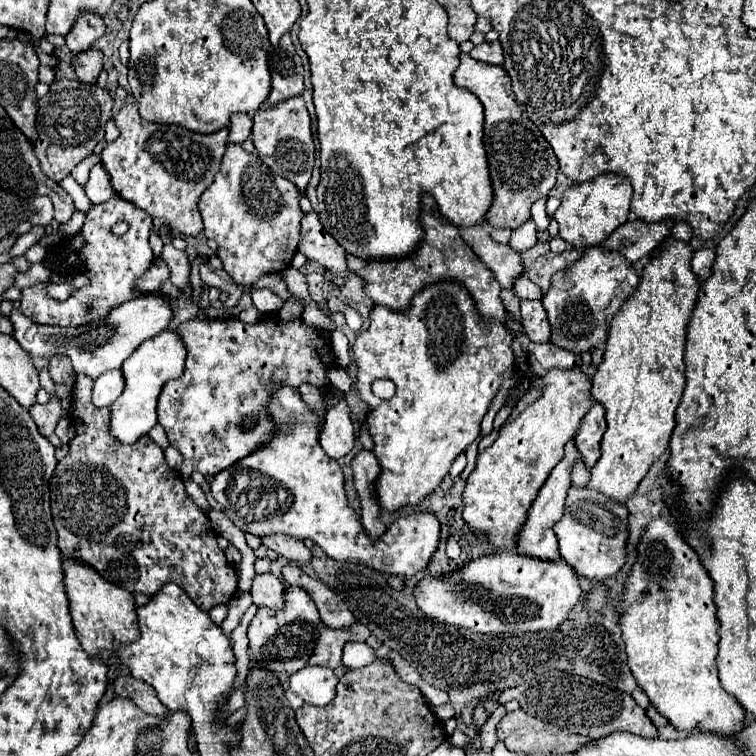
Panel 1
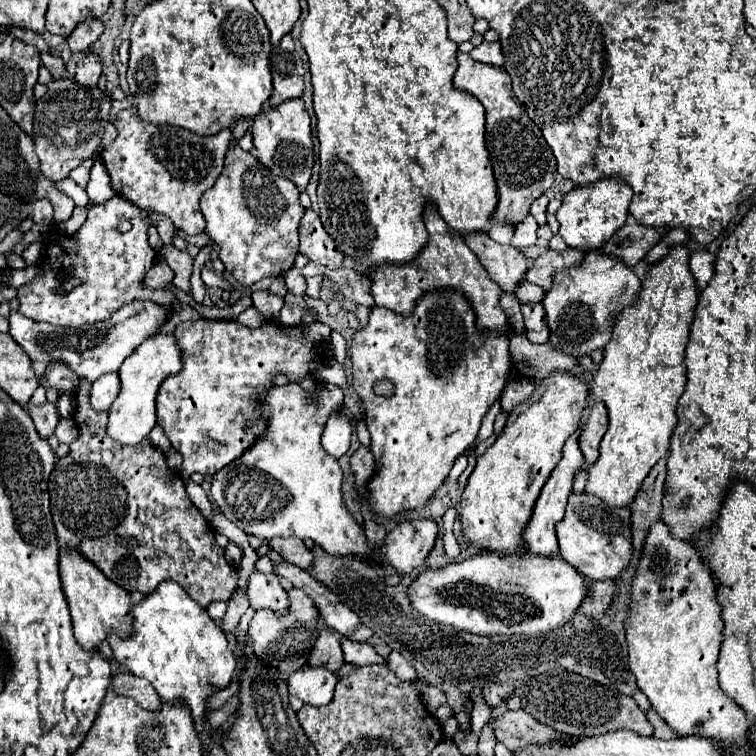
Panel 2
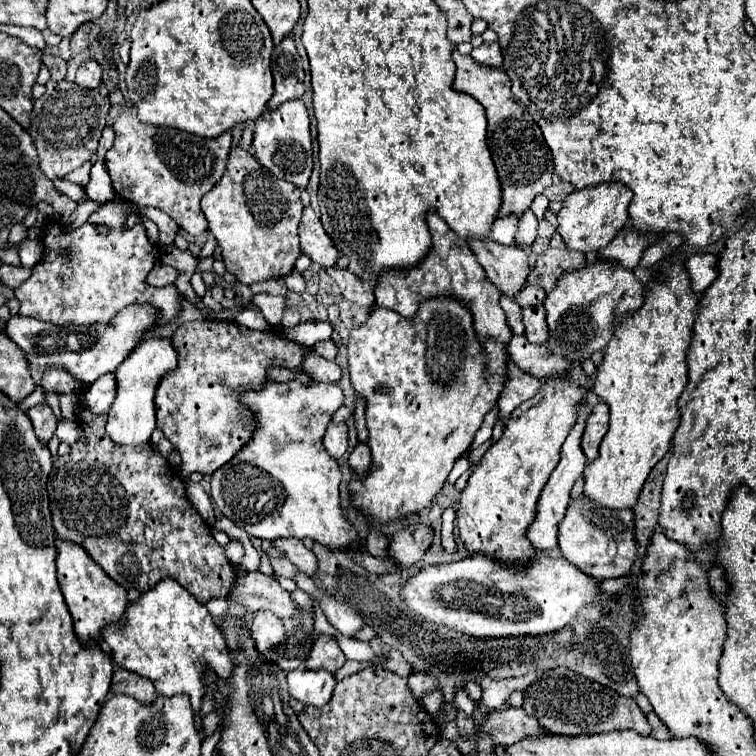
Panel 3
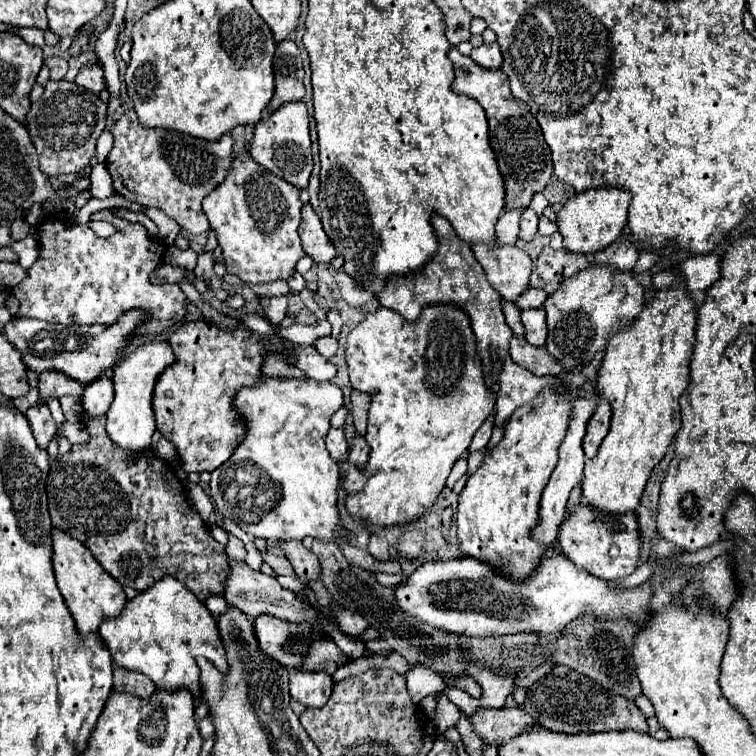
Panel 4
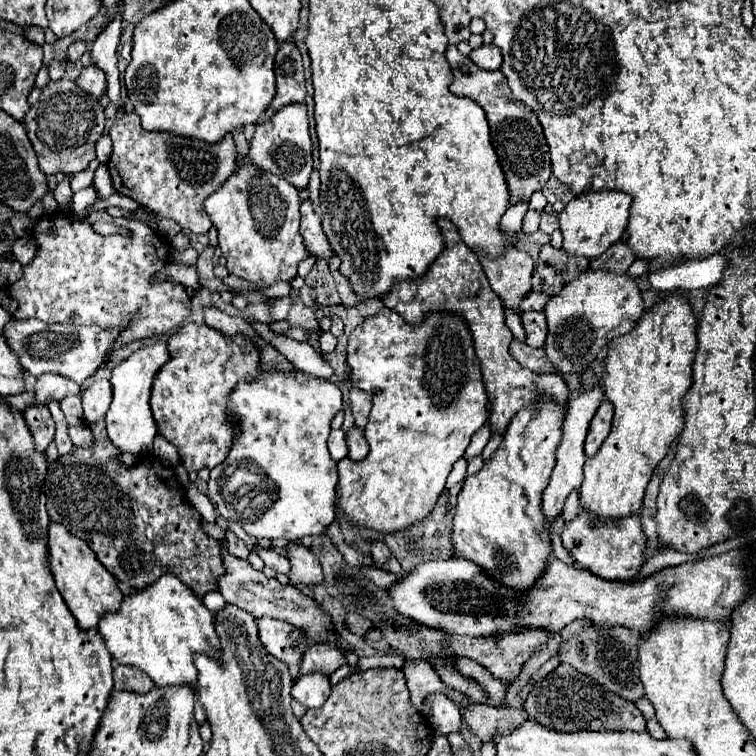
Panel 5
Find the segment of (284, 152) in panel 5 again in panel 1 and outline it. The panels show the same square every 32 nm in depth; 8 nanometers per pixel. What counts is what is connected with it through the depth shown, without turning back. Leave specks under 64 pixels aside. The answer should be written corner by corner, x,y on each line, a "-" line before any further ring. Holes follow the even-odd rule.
288,98
284,102
278,102
276,106
260,108
258,114
254,114
252,140
260,160
274,174
280,174
290,182
294,182
298,190
306,188
314,166
314,142
310,130
310,116
302,98

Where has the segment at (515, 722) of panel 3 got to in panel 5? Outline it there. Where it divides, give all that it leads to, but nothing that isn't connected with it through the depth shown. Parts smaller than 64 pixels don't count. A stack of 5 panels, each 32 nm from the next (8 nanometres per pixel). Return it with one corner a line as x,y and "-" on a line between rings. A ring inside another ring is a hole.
468,704
468,706
458,706
464,722
472,728
472,732
480,738
480,740
488,740
492,738
492,734
498,732
508,732
512,728
516,728
516,724
524,722
528,718
528,714
524,710
502,710
502,708
494,708
494,706
486,706
486,704

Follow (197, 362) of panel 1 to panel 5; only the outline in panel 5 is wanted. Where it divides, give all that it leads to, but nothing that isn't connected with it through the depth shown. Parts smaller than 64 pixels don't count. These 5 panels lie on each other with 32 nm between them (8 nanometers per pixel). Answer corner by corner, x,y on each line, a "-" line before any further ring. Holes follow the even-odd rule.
186,322
168,340
170,360
156,372
150,396
150,408
158,432
176,444
182,464
188,472
216,466
232,446
232,424
226,414
226,394
258,370
258,348
242,336
230,340
206,324

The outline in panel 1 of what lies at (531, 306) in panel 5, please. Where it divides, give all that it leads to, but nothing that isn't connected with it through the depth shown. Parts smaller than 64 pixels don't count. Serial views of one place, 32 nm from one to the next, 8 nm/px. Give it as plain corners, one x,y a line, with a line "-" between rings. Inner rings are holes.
524,274
518,278
516,288
514,288
514,294
516,294
520,300
540,300
540,298
542,298
540,286
532,284

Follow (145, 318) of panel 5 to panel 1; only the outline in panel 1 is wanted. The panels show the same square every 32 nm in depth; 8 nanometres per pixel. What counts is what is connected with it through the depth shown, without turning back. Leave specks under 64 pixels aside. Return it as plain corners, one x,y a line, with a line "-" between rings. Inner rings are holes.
114,196
112,200
104,204
96,204
88,210
86,222
80,230
80,236
84,238
84,246
80,250
74,250
70,246
60,246
54,248
52,252
64,252
66,254
63,265
70,269
75,269
76,274
88,276
90,284
84,288
74,290
66,300
56,300
46,292
46,286
54,284
52,280
48,282
38,282
30,288
22,290
20,296
20,312
28,316
34,322
48,325
60,325
62,327
73,327
90,324
92,318
106,318
116,306
146,296
136,288
136,280
152,266
154,262
154,252
148,244
152,228
152,216
138,206
132,206
132,202
124,202
124,198
-
120,220
126,220
130,224
130,230
124,236
114,236
112,226

